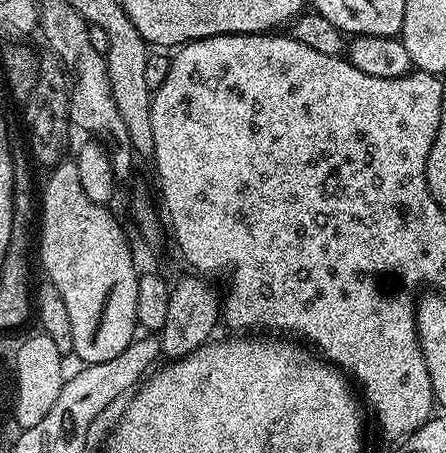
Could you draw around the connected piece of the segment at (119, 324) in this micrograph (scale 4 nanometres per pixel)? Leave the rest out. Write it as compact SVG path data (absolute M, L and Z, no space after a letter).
M61 160L51 167L48 179L44 182L44 199L38 202L38 222L44 227L40 230L40 262L44 265L47 281L58 288L58 296L66 303L66 313L70 315L72 333L72 354L80 357L84 364L102 364L114 360L114 356L126 352L138 334L138 280L136 262L128 247L128 238L120 227L120 222L108 211L102 202L90 200L78 180L75 161Z

